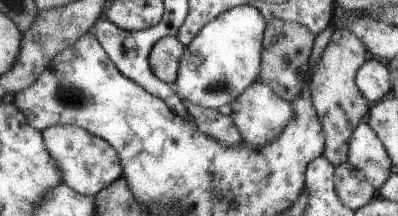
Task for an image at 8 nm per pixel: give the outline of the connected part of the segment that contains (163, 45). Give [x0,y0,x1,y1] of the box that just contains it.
[148,36,184,82]

